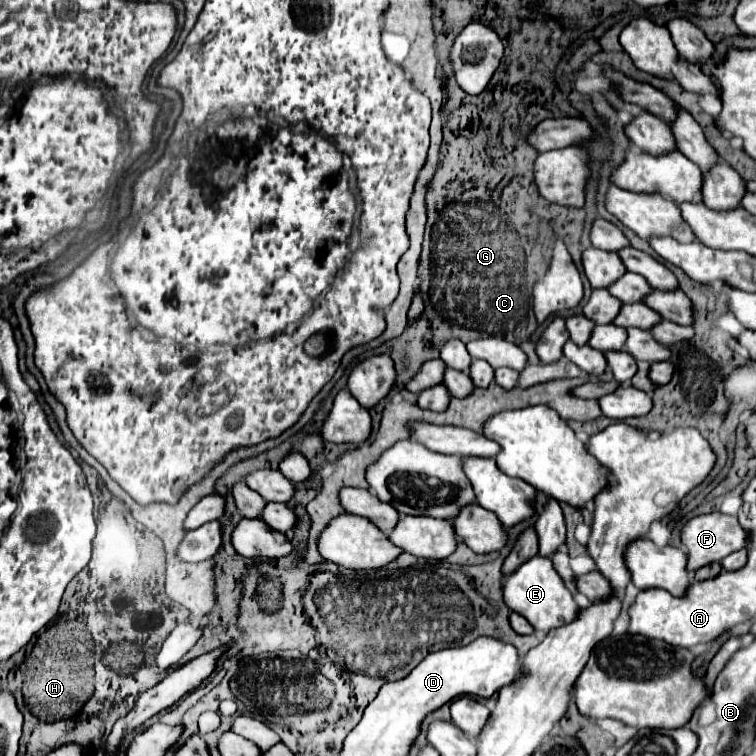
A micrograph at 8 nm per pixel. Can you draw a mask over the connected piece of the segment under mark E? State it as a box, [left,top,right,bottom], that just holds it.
[503,556,579,634]

